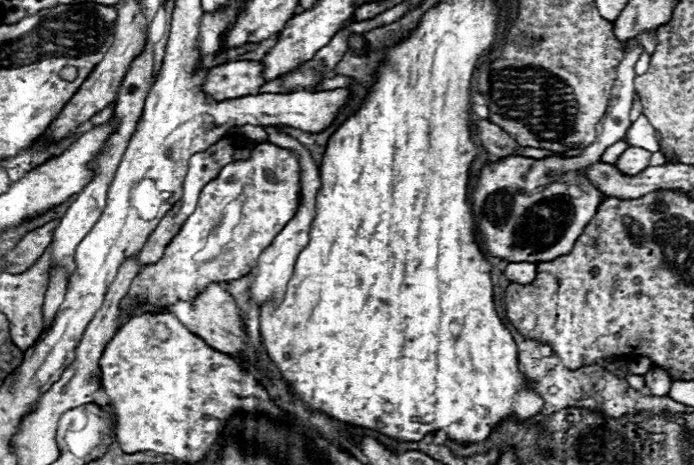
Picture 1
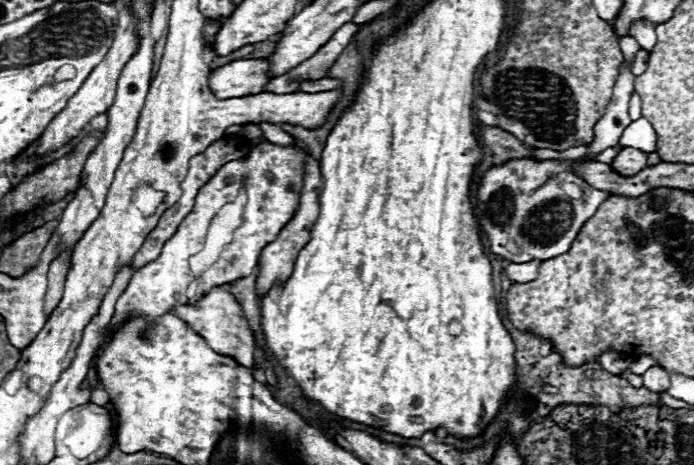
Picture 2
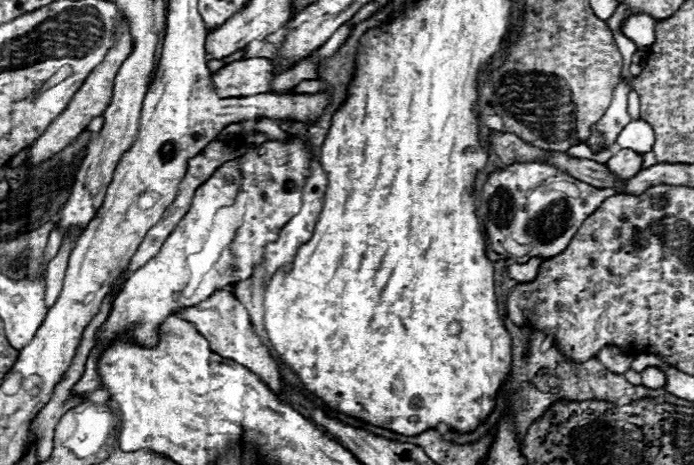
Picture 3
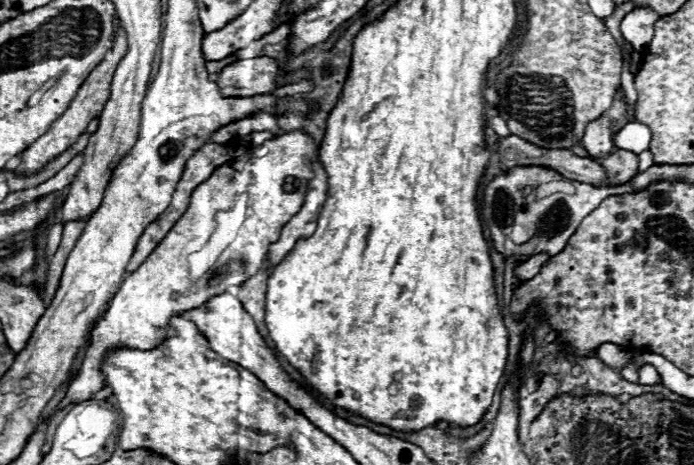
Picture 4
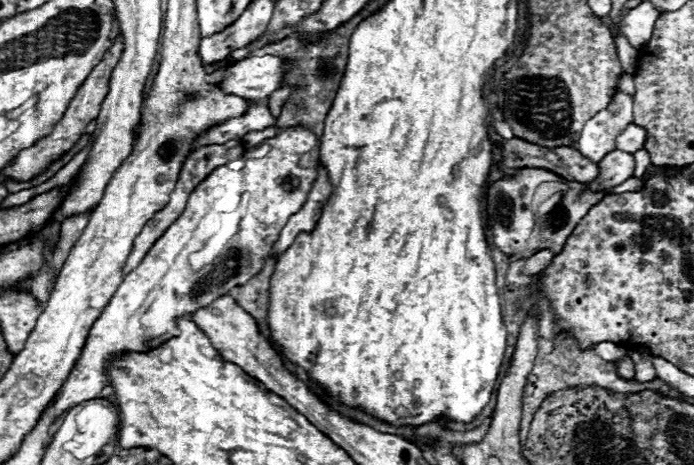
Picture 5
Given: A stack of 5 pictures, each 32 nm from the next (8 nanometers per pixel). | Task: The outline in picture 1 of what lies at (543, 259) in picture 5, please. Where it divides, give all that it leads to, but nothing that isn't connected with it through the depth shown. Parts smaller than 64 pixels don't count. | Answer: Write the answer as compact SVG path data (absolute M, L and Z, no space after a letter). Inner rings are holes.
M521 262L521 263L509 263L506 264L506 268L502 270L506 280L508 282L514 282L514 284L530 284L534 282L534 276L536 276L536 264Z

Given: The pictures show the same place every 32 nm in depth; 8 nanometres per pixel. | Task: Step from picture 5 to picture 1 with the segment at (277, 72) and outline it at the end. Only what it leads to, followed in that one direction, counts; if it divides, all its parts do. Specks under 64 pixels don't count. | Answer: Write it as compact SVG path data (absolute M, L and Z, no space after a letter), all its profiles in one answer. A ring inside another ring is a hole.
M238 60L210 68L202 92L212 100L222 102L256 94L262 84L262 64L254 60Z

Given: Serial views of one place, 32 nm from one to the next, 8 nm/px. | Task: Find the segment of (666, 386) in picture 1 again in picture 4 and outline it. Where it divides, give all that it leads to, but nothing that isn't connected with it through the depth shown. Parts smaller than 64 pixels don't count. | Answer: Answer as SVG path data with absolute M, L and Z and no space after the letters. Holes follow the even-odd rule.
M646 364L638 370L638 376L640 376L640 382L642 384L648 384L648 386L656 386L656 384L662 384L662 376L658 374L658 370L652 366L652 364Z

